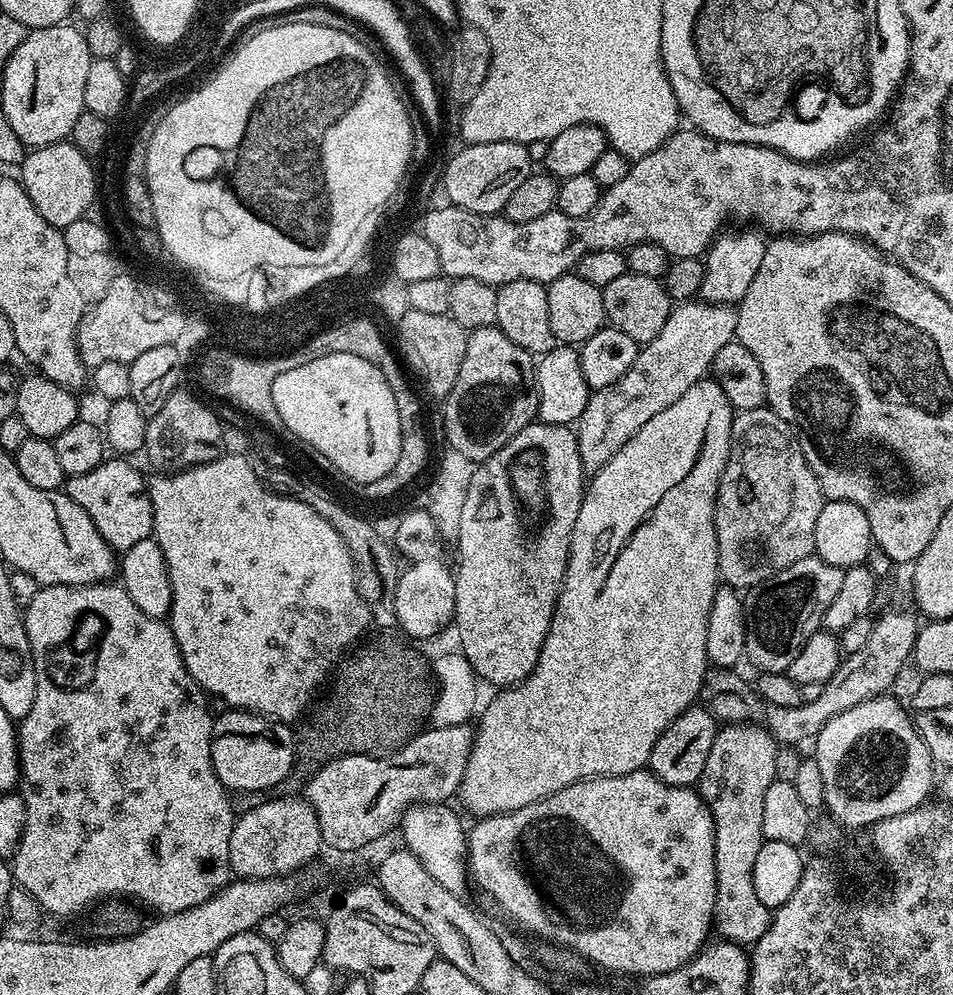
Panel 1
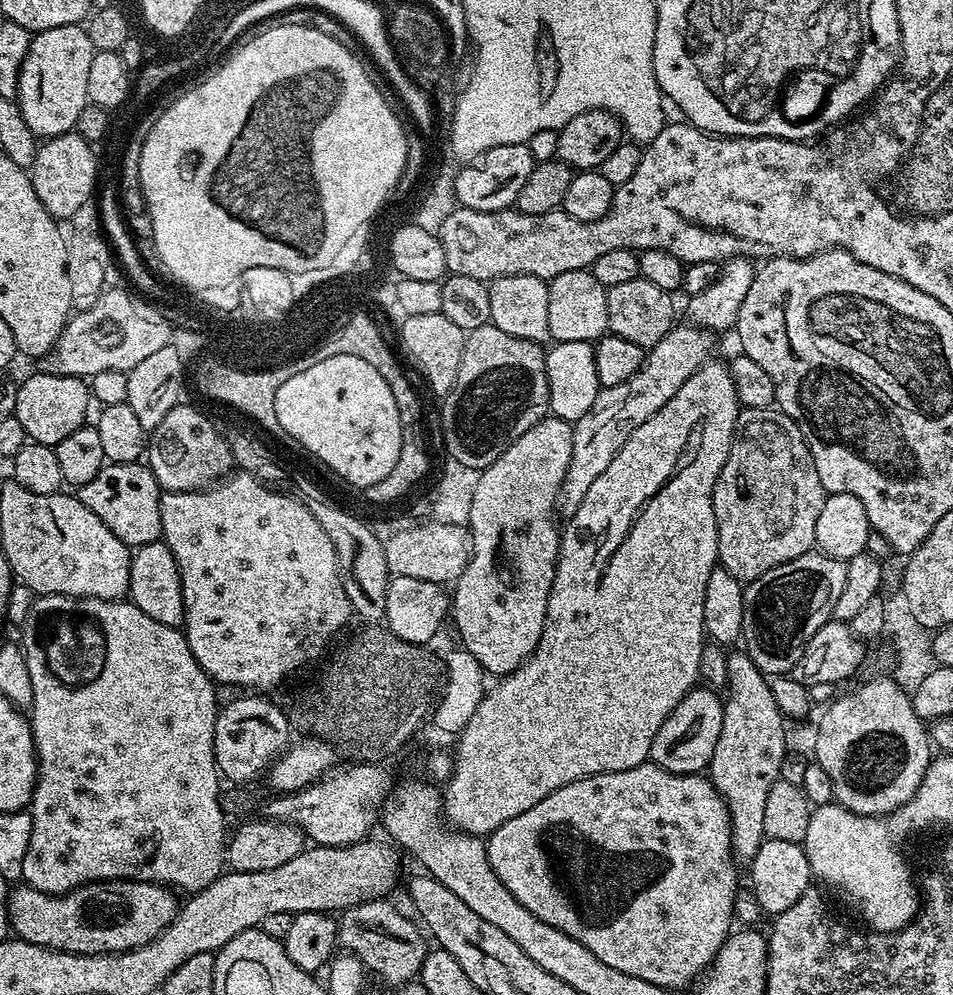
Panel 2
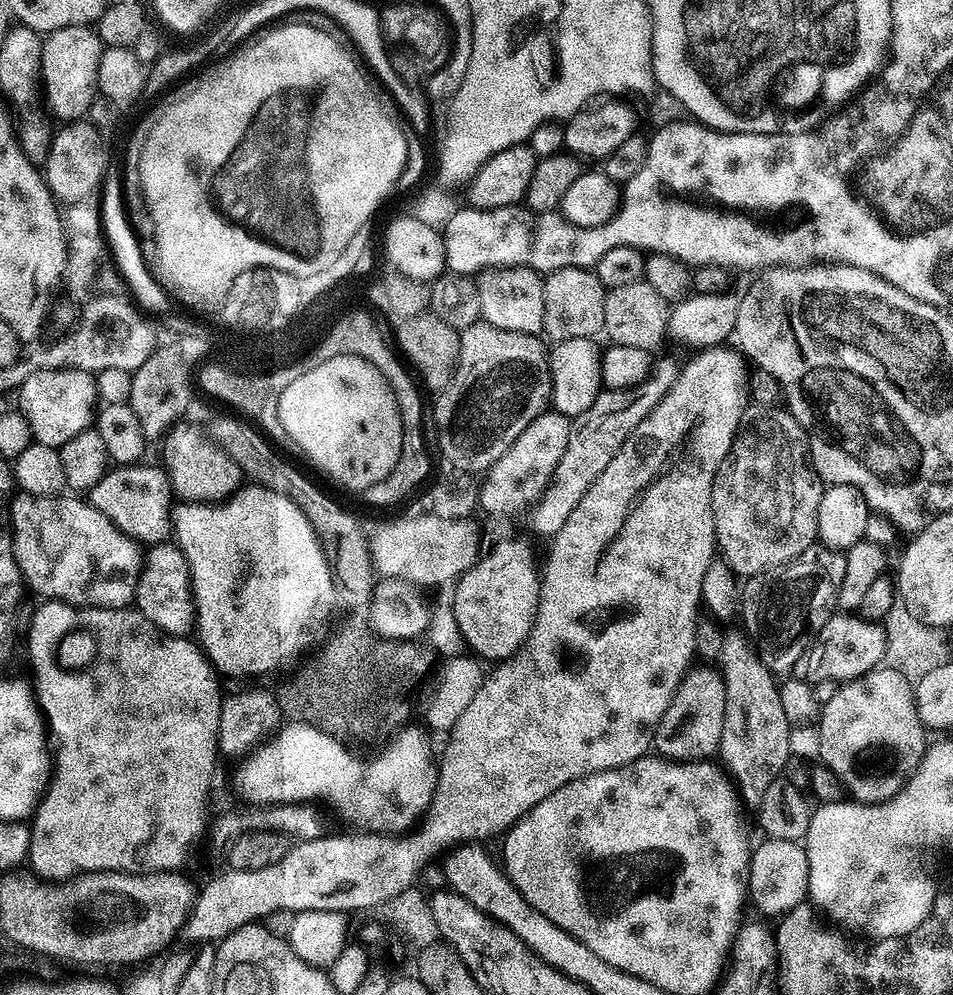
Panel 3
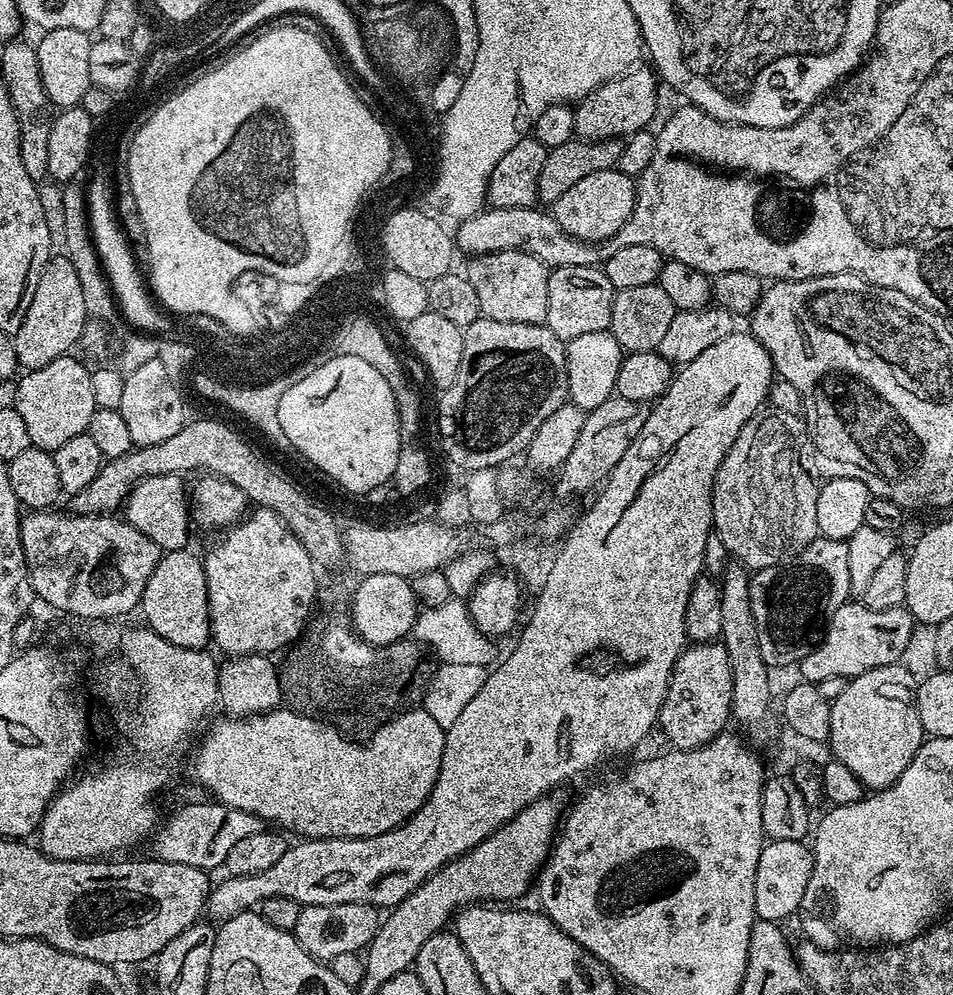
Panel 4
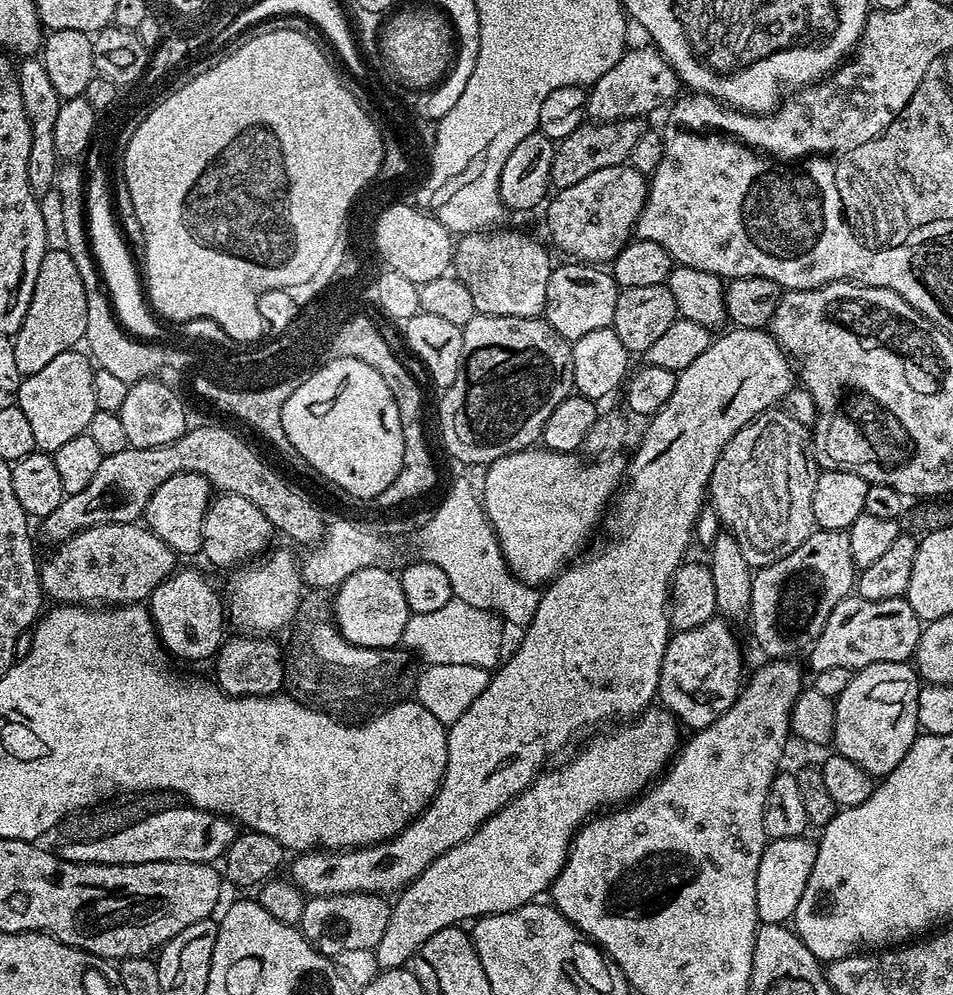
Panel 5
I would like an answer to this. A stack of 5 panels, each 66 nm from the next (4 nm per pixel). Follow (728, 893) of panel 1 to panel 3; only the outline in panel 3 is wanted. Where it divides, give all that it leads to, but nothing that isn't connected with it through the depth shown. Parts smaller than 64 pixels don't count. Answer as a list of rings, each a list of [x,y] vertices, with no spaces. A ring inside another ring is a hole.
[[[743,627],[727,629],[722,638],[718,671],[726,686],[726,714],[722,722],[719,757],[738,785],[745,805],[759,805],[770,782],[781,779],[784,767],[793,759],[790,740],[794,729],[782,710],[780,684],[762,662],[751,636]]]

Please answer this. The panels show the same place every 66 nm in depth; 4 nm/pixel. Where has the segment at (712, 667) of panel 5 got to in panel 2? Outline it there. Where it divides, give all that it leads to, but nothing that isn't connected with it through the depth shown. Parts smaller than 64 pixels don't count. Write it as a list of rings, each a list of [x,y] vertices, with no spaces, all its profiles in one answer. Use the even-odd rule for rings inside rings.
[[[693,686],[674,710],[658,726],[648,751],[651,763],[674,774],[700,774],[711,765],[714,746],[718,746],[718,734],[722,734],[724,700],[719,691],[708,686]]]

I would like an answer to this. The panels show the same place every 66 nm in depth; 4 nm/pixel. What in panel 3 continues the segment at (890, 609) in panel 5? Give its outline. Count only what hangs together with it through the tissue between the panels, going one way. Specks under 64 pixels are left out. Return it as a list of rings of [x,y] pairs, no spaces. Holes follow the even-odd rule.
[[[833,614],[822,626],[812,645],[808,647],[796,664],[795,679],[814,685],[818,682],[834,680],[847,682],[865,676],[873,668],[885,663],[884,654],[887,650],[887,634],[885,625],[874,620],[863,620],[858,614]]]

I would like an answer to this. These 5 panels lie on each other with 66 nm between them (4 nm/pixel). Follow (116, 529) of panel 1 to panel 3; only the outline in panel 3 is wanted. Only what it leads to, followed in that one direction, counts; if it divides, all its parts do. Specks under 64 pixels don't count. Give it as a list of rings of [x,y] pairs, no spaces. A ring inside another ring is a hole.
[[[144,462],[109,470],[90,493],[92,507],[110,518],[127,536],[144,546],[165,543],[170,536],[170,513],[174,507],[172,484],[163,467],[147,468]]]

